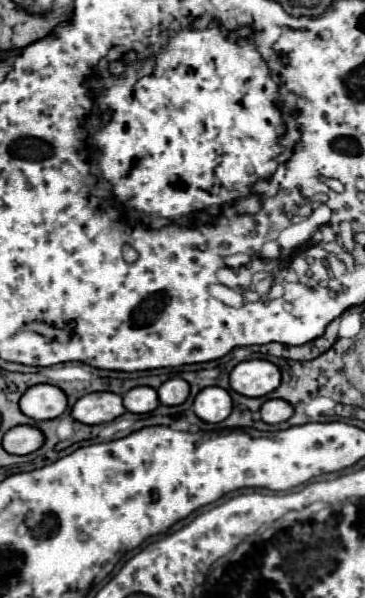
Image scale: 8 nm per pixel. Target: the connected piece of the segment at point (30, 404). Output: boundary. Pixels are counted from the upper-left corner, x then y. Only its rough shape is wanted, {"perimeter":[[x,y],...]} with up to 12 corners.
{"perimeter":[[35,384],[19,406],[35,420],[65,412],[67,396],[53,384]]}

